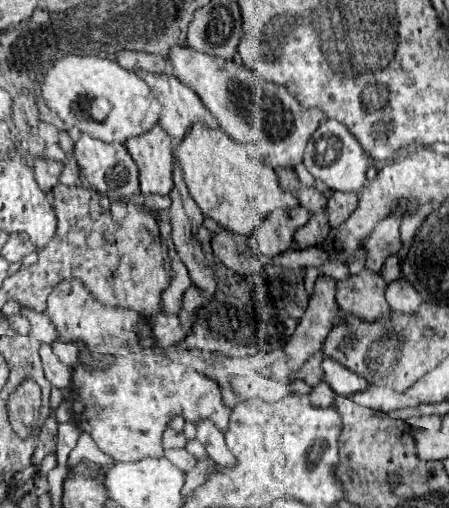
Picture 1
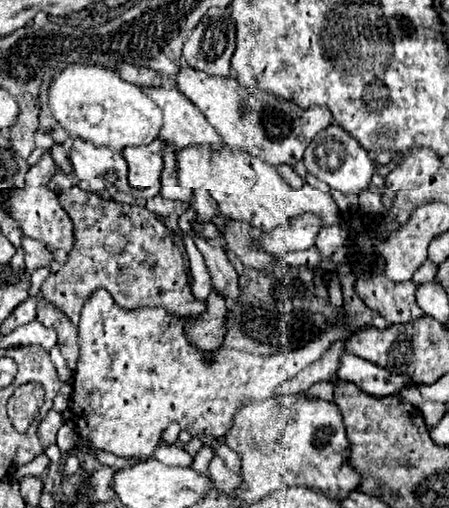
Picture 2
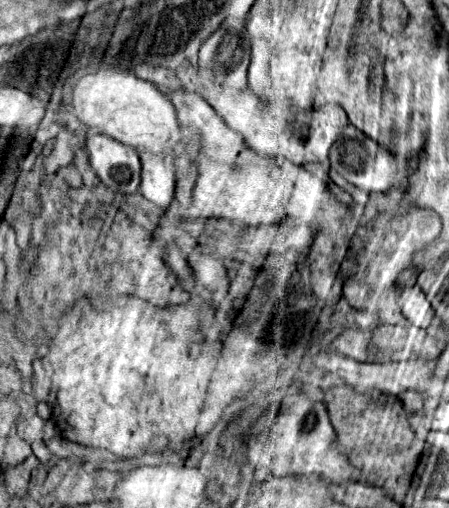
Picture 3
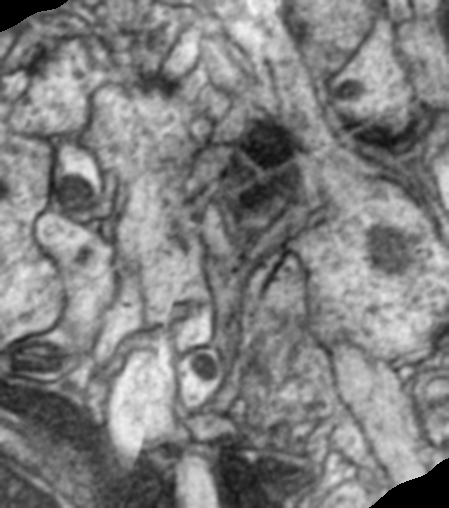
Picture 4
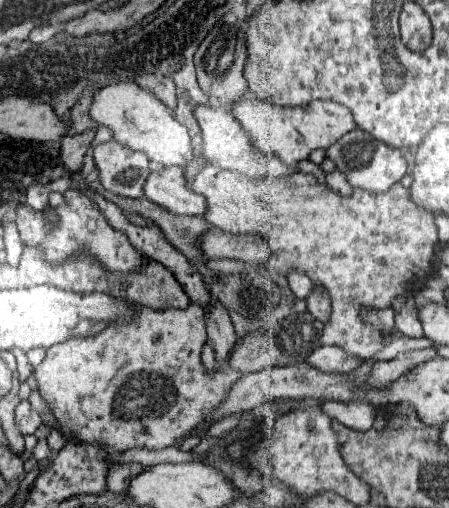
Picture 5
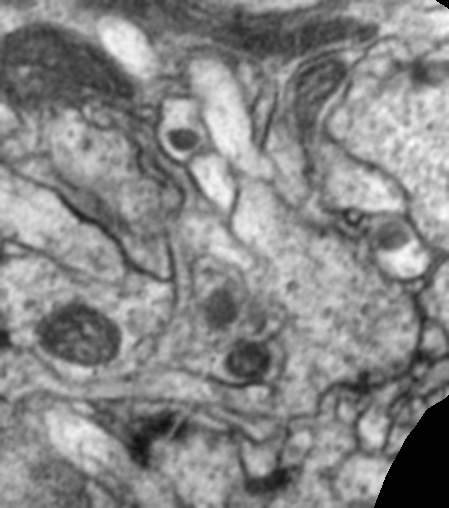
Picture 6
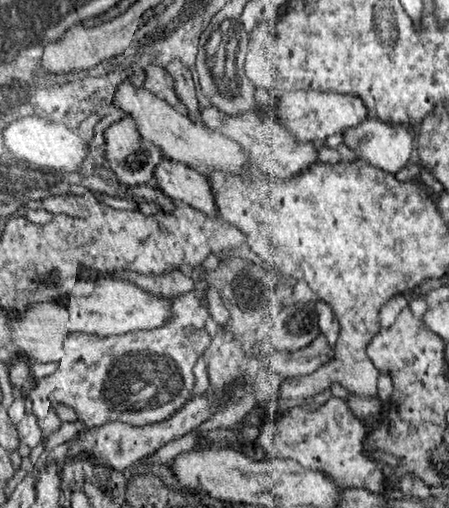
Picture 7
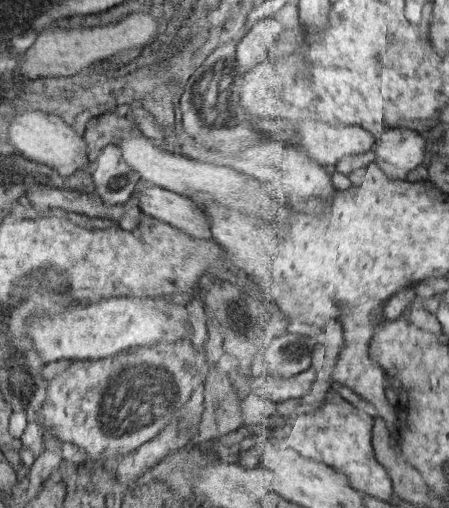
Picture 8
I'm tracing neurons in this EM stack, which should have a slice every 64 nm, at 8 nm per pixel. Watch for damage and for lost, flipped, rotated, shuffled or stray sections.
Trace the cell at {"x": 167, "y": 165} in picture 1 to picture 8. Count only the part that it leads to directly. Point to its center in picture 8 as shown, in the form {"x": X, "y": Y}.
{"x": 157, "y": 202}

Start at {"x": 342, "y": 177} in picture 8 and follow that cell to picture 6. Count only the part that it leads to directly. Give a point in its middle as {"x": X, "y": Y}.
{"x": 342, "y": 226}

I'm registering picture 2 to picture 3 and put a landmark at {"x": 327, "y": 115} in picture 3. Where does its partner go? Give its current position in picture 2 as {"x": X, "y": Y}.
{"x": 312, "y": 114}

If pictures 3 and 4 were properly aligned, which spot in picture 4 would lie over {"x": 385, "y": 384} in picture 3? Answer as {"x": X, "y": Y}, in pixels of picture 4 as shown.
{"x": 279, "y": 33}

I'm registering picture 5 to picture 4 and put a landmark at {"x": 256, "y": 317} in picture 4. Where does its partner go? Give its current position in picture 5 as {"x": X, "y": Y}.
{"x": 146, "y": 246}

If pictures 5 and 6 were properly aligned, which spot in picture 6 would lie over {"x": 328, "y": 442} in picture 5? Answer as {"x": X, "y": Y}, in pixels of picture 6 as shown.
{"x": 219, "y": 469}

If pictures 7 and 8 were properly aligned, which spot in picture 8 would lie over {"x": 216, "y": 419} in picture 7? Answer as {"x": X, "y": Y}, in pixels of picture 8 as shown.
{"x": 210, "y": 431}

